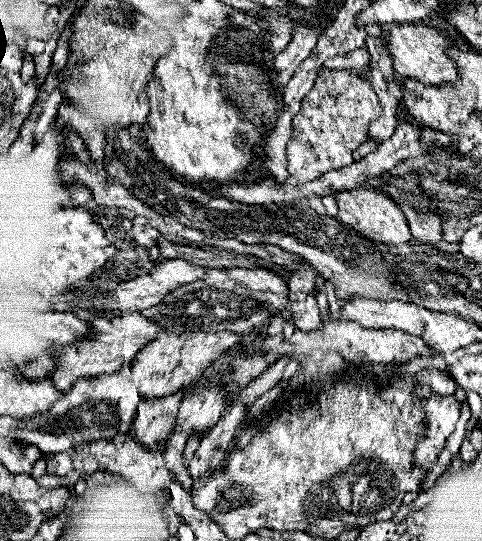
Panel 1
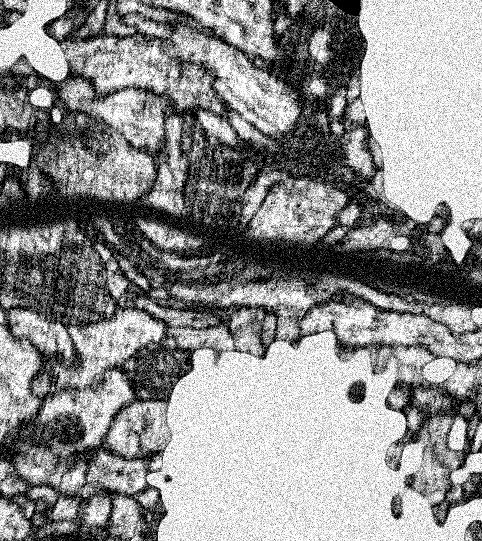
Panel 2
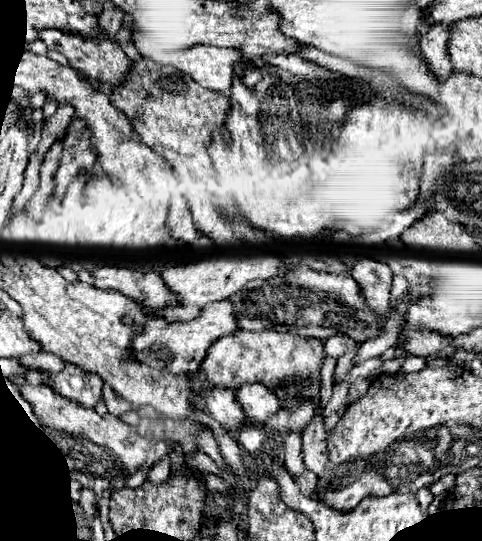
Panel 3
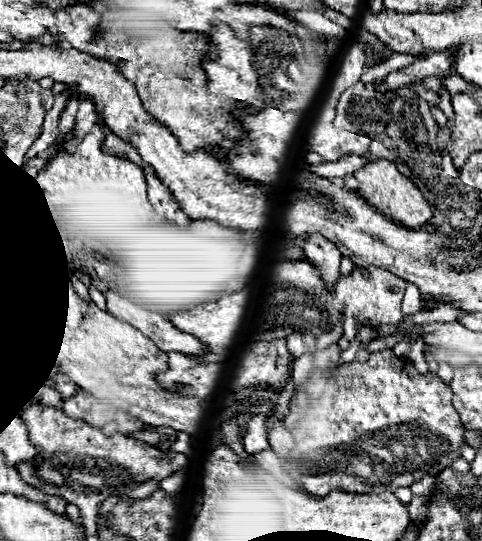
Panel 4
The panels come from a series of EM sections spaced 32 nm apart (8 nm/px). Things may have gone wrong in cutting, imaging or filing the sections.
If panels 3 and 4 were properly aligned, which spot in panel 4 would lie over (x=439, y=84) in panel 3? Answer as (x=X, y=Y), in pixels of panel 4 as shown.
(x=372, y=23)

